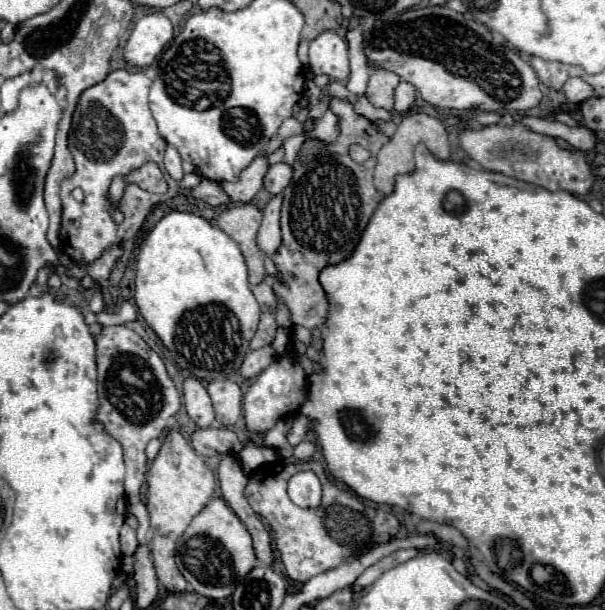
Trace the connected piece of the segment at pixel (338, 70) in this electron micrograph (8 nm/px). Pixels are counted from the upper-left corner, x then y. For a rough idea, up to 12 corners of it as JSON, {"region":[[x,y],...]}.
{"region":[[336,32],[310,42],[310,70],[344,82],[348,44]]}

